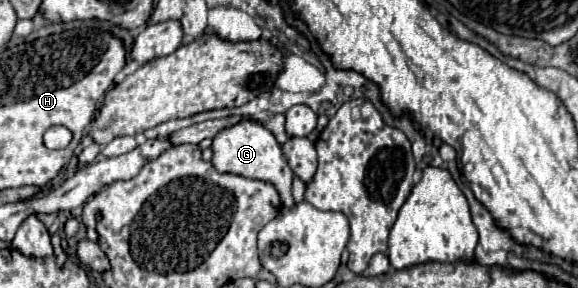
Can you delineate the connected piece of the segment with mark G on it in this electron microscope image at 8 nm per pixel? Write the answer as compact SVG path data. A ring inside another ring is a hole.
M242 121L238 125L232 125L228 129L222 129L212 143L212 165L220 171L220 173L234 173L234 175L242 175L248 179L260 179L260 181L268 181L272 183L282 199L284 207L292 207L294 199L292 199L292 179L294 173L288 167L286 157L282 155L282 149L278 145L278 141L274 139L274 135L262 127L256 121Z

